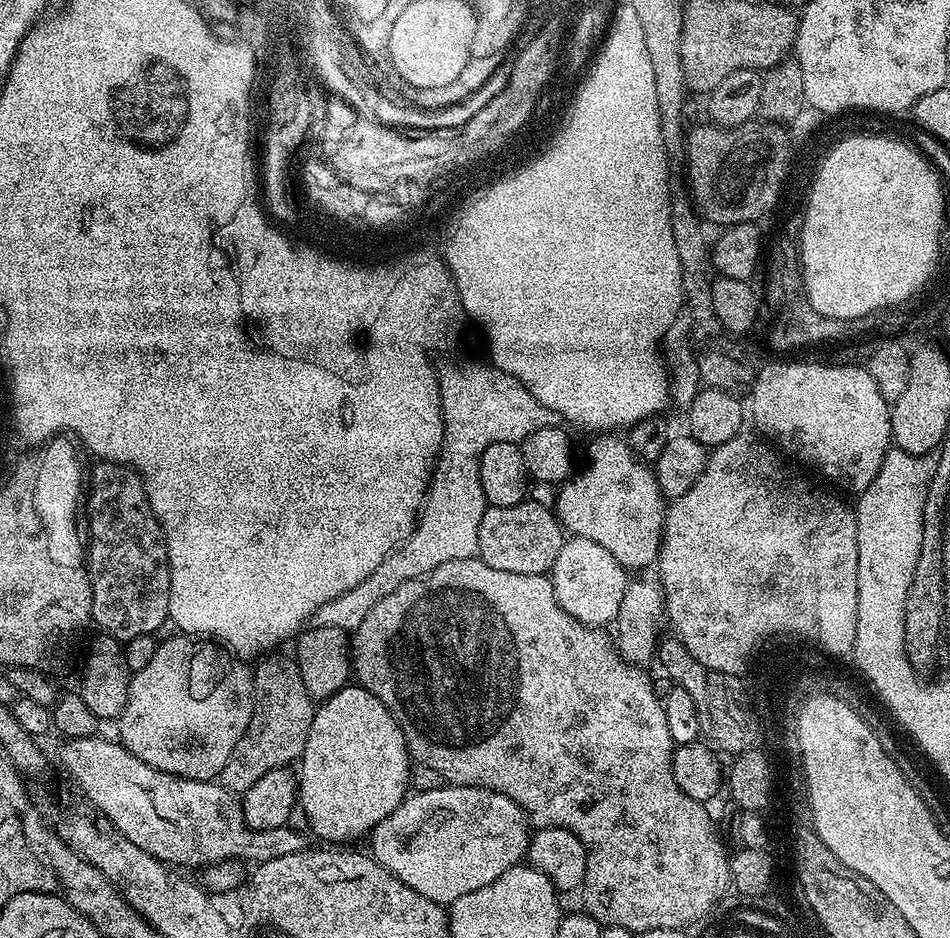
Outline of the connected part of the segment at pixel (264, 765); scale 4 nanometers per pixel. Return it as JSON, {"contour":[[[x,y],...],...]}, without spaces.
{"contour":[[[280,654],[265,655],[259,661],[261,664],[255,665],[250,726],[246,726],[246,734],[242,734],[238,746],[234,746],[234,754],[226,758],[226,766],[218,777],[222,787],[237,794],[250,790],[250,786],[254,786],[258,778],[270,774],[270,770],[287,768],[299,761],[316,713],[314,701],[303,686],[295,659],[291,655],[276,655]]]}

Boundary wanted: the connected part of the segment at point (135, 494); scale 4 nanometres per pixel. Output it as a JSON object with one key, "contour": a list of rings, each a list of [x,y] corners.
{"contour":[[[100,460],[92,468],[92,485],[90,483],[86,488],[86,504],[88,500],[88,532],[86,528],[86,565],[88,569],[89,580],[93,588],[93,608],[92,619],[95,627],[99,631],[121,642],[127,642],[134,638],[140,638],[142,635],[151,636],[158,633],[163,624],[169,623],[168,607],[170,606],[170,566],[168,565],[168,547],[164,541],[164,531],[158,522],[158,518],[148,512],[148,505],[144,501],[144,493],[141,492],[140,484],[136,477],[123,469],[114,468],[107,460]]]}

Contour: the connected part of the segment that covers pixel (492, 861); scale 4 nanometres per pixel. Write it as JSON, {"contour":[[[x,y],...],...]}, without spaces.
{"contour":[[[444,782],[438,790],[412,792],[405,796],[394,814],[386,814],[386,818],[382,818],[370,833],[370,855],[394,874],[394,878],[422,894],[422,898],[430,898],[430,902],[441,906],[451,906],[458,898],[474,890],[482,890],[482,886],[490,886],[494,878],[521,863],[528,851],[529,839],[530,825],[518,802],[489,788]]]}

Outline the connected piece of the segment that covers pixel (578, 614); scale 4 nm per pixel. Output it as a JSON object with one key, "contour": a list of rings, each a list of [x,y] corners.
{"contour":[[[569,535],[562,550],[558,550],[550,579],[562,610],[578,622],[593,626],[608,626],[615,621],[618,606],[622,606],[622,594],[626,594],[630,583],[629,573],[610,550],[590,542],[590,538],[574,535]]]}

